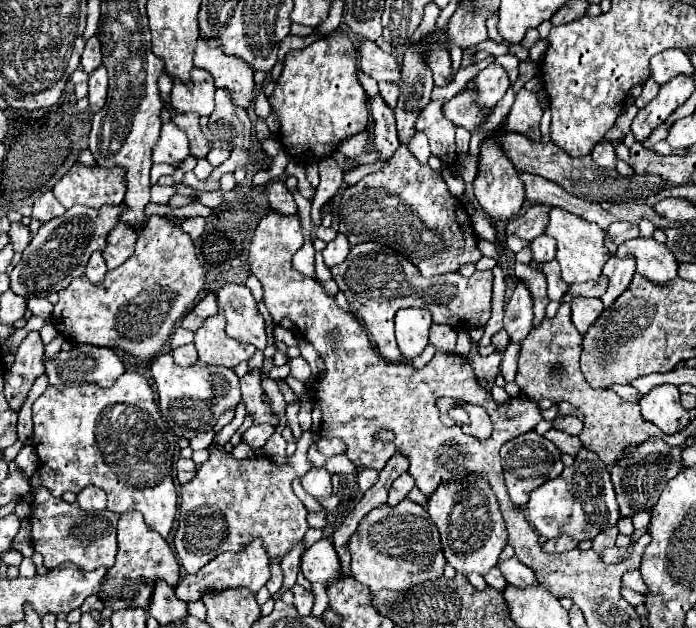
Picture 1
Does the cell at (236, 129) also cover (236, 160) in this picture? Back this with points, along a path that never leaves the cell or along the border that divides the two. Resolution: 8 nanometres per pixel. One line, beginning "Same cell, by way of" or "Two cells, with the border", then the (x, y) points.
Two cells, with the border (231, 150), (233, 148), (242, 148), (249, 150)

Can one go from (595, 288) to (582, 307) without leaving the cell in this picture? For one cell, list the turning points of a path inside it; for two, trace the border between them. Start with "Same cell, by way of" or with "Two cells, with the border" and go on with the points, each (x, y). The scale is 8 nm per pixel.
Two cells, with the border (570, 303), (576, 297), (579, 296), (595, 297), (601, 299)

